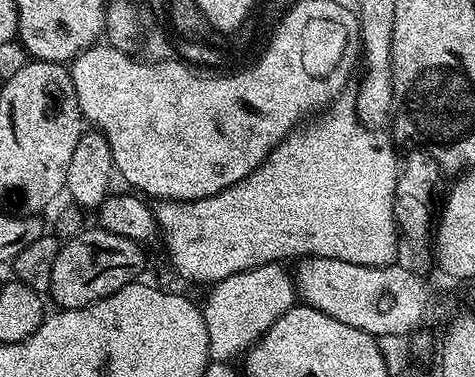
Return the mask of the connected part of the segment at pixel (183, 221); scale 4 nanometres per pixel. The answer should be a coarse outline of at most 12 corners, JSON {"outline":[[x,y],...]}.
{"outline":[[338,99],[152,205],[185,280],[398,259],[394,141]]}

